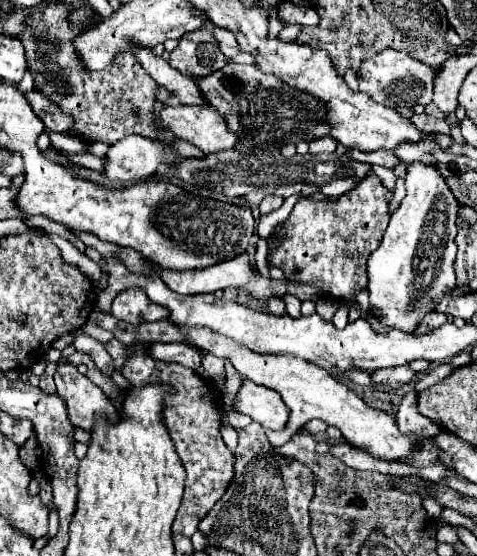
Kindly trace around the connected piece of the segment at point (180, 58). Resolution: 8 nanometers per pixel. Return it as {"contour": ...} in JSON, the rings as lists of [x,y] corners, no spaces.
{"contour":[[[197,30],[179,40],[179,46],[171,52],[169,64],[189,78],[203,78],[221,70],[221,66],[227,64],[227,58],[211,32]]]}

